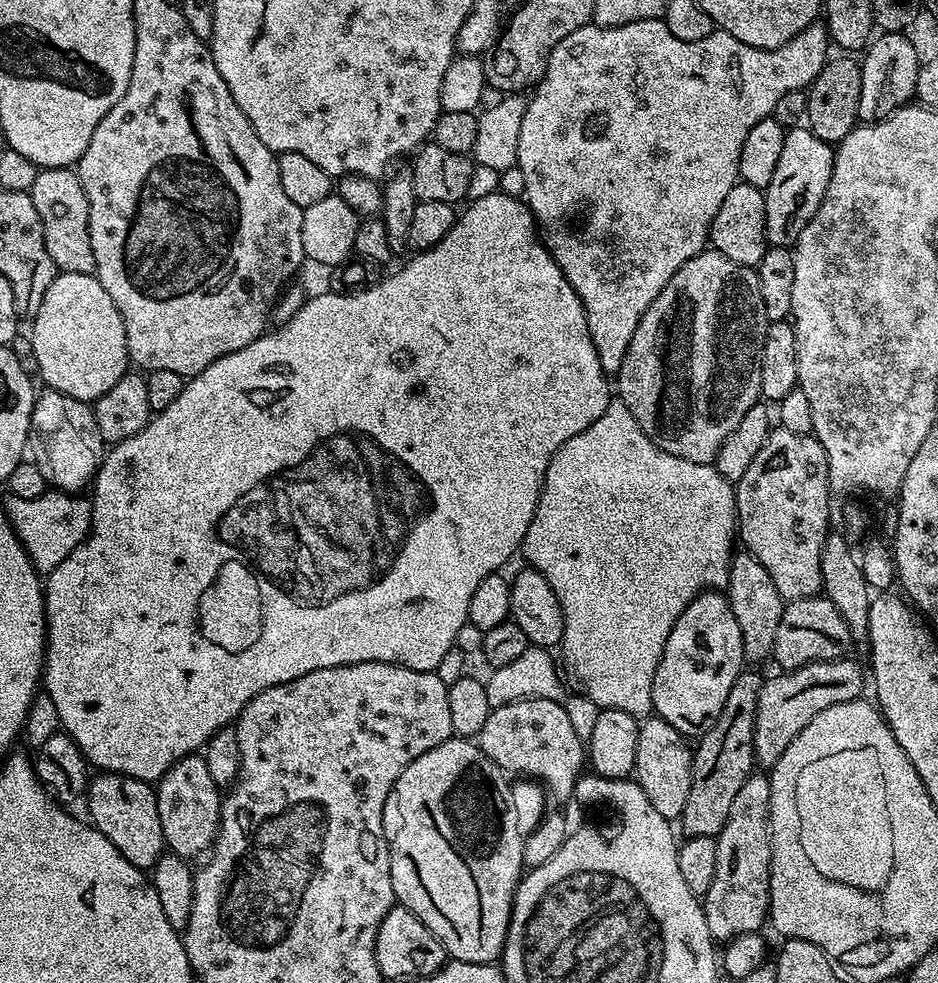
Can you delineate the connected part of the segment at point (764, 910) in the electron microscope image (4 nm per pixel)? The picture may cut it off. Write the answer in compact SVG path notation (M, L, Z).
M753 774L742 782L742 790L730 806L730 818L716 837L718 862L714 882L704 897L706 926L713 941L727 942L747 932L760 932L769 919L770 874L772 873L772 837L768 834L770 818L770 779Z

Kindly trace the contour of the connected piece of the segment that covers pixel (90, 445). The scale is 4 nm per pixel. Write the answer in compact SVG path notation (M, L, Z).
M52 389L44 392L37 397L31 414L29 453L49 487L76 494L95 479L102 456L104 443L98 430L96 414L85 400L70 398Z

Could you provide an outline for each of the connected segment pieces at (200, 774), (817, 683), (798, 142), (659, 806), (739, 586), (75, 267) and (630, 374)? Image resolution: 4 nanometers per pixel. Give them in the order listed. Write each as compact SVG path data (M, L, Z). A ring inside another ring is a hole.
M203 755L183 756L178 762L174 762L174 766L170 766L170 770L166 770L166 774L155 785L155 790L158 818L162 822L167 851L185 858L203 857L216 843L222 799L221 789L210 778L209 767L206 766Z
M841 658L838 660L819 660L813 664L807 664L801 668L784 670L779 673L781 676L772 676L763 681L758 694L758 710L754 718L754 754L756 755L756 764L761 769L770 770L778 762L778 758L782 758L782 754L786 754L786 746L790 746L790 742L794 742L794 738L798 738L798 734L802 730L806 730L806 726L810 726L810 722L814 722L814 718L818 718L818 714L822 714L822 710L826 710L830 706L838 706L842 702L850 702L851 700L861 699L864 688L864 680L866 684L866 672L859 668L852 661L852 658Z
M792 126L785 131L774 178L770 178L767 188L763 189L769 245L777 248L795 245L824 200L835 161L833 145L815 136L807 126Z
M648 718L640 724L634 779L642 786L646 798L650 798L650 806L654 806L662 818L673 822L679 821L686 810L686 798L690 798L693 749L690 744L688 748L688 744L689 741L681 732L674 730L670 722Z
M740 550L733 555L730 566L730 578L726 595L734 610L734 618L738 618L738 630L742 630L742 650L745 661L752 666L760 666L772 655L774 633L778 630L778 622L782 622L782 614L786 601L778 594L778 586L774 586L774 578L766 574L766 566L758 562L758 558Z
M71 167L42 168L37 171L30 190L34 210L42 218L46 250L60 272L93 275L96 271L94 250L90 250L90 214L88 199L79 175Z
M715 250L698 253L680 267L678 274L674 274L674 278L670 278L670 282L666 282L666 286L662 286L662 294L658 294L658 298L654 298L654 302L650 302L650 310L646 310L646 314L642 314L642 322L638 322L638 330L634 330L634 338L630 338L626 358L622 358L620 371L614 376L615 391L616 388L620 391L617 392L618 399L628 407L630 414L634 414L638 426L642 426L645 434L659 448L666 450L666 454L686 458L686 462L712 464L722 442L726 442L726 438L730 438L730 434L734 434L734 426L738 426L738 422L742 422L742 414L746 414L746 410L750 410L750 406L754 406L761 399L762 342L769 323L762 306L762 290L758 290L755 267L730 262L730 258L726 258Z

